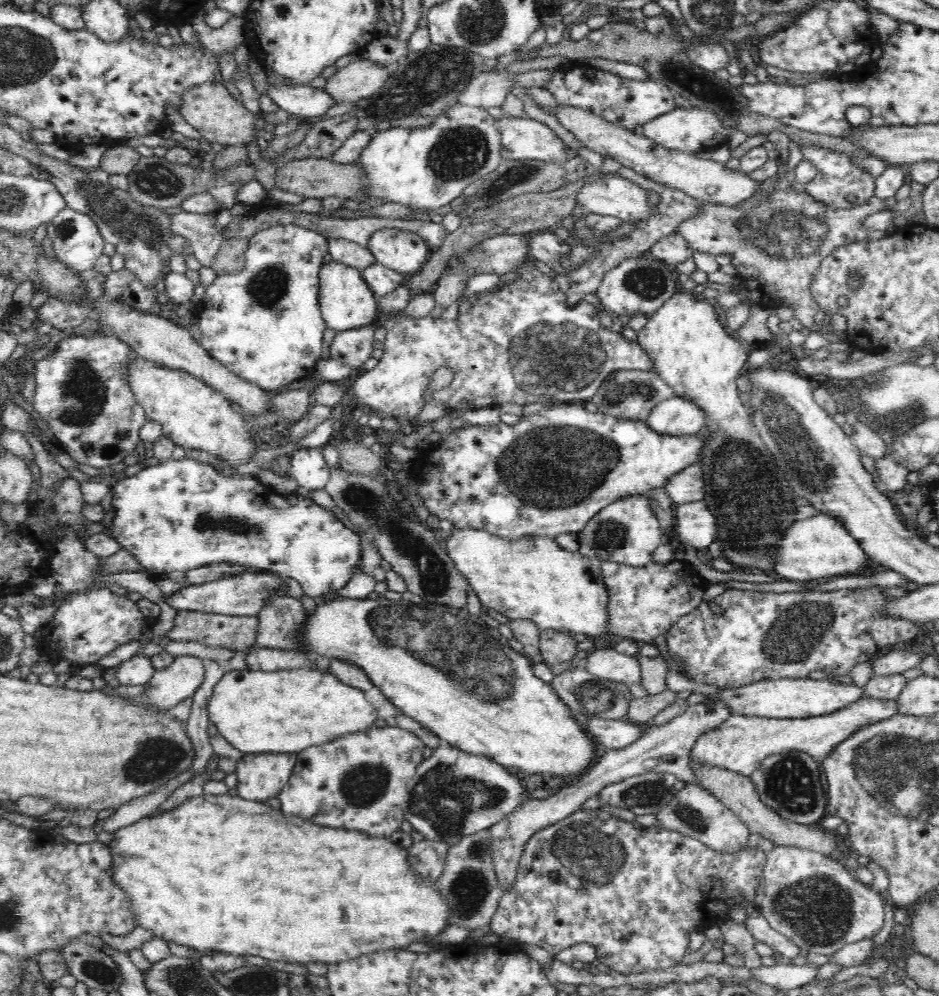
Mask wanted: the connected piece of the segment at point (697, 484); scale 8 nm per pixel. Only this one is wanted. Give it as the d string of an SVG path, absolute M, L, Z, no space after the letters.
M694 463L673 474L664 486L674 504L686 504L704 500L704 475L702 465Z

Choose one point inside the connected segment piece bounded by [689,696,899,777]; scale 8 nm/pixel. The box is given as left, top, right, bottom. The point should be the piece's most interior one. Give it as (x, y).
(741, 743)

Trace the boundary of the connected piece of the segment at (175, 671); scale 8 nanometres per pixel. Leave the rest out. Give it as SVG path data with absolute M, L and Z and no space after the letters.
M175 656L170 666L154 671L144 685L144 692L136 699L159 710L170 709L193 696L203 683L205 670L203 660L196 656Z

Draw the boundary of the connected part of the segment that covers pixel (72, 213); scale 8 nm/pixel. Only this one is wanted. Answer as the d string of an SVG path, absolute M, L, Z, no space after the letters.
M66 207L49 222L46 230L54 256L70 270L90 270L102 256L105 240L87 214Z

